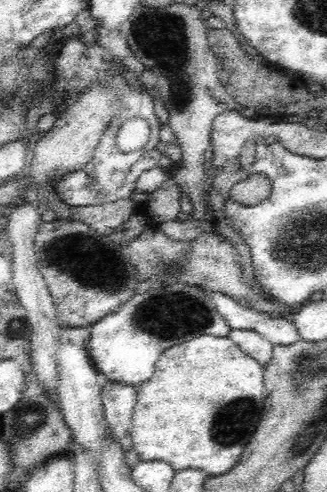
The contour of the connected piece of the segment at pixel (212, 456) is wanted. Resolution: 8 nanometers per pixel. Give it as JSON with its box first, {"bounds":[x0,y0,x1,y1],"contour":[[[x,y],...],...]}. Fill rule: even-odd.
{"bounds":[129,334,264,476],"contour":[[[204,334],[168,348],[158,358],[154,376],[138,390],[138,404],[133,408],[129,430],[132,451],[139,460],[163,460],[176,471],[196,469],[208,476],[228,472],[242,457],[263,411],[263,370],[264,367],[242,352],[229,336]]]}

